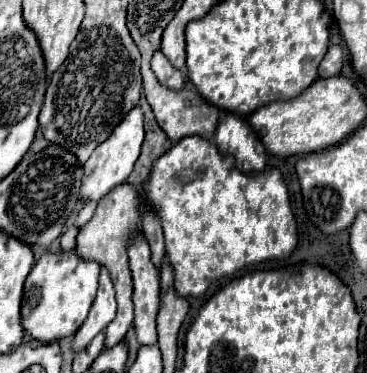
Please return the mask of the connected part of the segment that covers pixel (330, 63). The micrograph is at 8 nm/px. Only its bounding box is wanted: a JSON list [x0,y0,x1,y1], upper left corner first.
[318,45,342,77]

